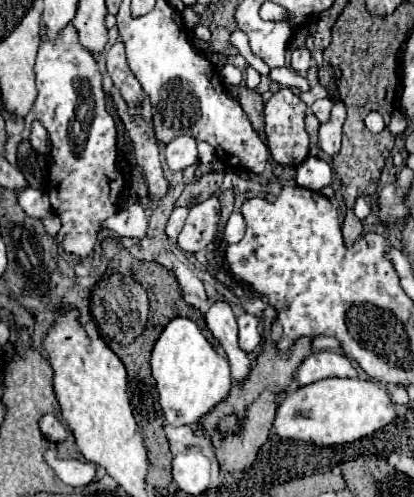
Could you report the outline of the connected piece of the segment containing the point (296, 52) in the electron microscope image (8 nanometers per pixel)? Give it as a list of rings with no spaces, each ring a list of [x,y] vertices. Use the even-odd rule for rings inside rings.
[[[293,49],[291,51],[291,67],[295,71],[307,71],[313,65],[315,65],[315,61],[307,49]]]

